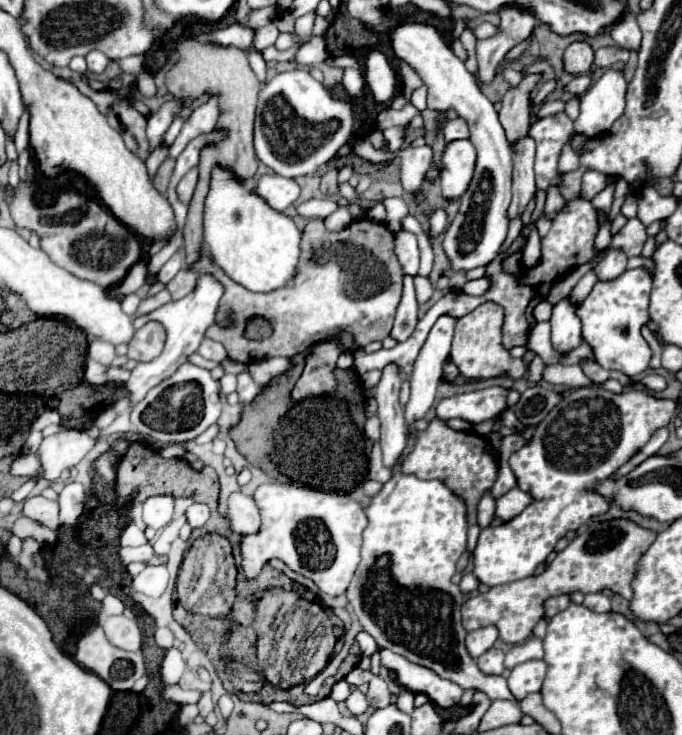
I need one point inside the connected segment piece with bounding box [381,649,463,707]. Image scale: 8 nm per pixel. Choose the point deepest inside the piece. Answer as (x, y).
(418, 679)

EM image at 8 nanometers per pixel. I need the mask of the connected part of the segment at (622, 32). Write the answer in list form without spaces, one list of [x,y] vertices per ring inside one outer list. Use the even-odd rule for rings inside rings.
[[[625,13],[625,17],[619,23],[613,23],[609,27],[609,35],[621,49],[639,51],[639,47],[641,47],[641,31],[631,13]]]

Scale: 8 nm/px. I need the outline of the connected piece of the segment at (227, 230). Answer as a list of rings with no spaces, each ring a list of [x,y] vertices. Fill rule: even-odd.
[[[215,167],[211,179],[211,189],[205,199],[205,247],[217,267],[235,283],[257,293],[269,293],[291,283],[293,275],[297,275],[297,261],[301,255],[301,231],[293,223],[293,219],[285,217],[279,211],[273,211],[261,197],[257,197],[247,185],[235,179],[233,173],[229,173],[227,169]]]

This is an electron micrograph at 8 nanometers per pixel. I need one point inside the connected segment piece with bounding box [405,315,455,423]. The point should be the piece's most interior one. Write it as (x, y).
(426, 376)

